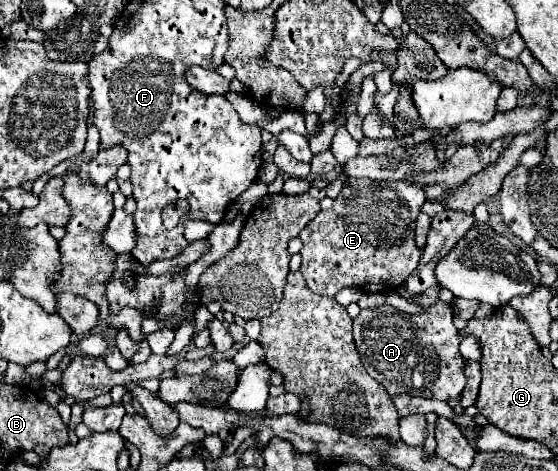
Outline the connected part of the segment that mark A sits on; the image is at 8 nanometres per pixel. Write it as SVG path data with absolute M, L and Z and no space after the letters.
M435 303L425 313L405 313L391 305L363 309L353 319L353 339L367 373L383 383L389 395L415 395L439 401L455 401L463 387L463 357L459 353L459 331L453 325L449 303Z

